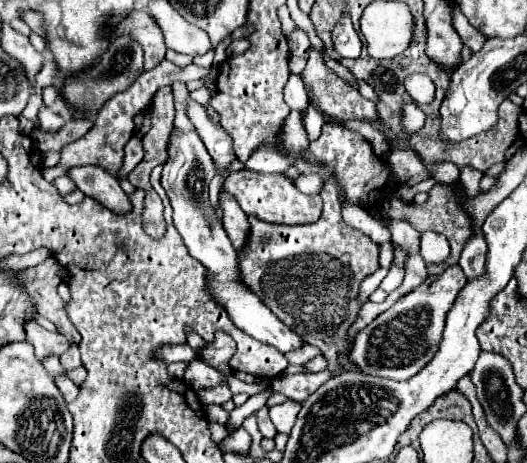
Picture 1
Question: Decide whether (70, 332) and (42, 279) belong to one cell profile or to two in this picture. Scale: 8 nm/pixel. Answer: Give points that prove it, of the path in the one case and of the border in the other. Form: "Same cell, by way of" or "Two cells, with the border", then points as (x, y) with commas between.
Same cell, by way of (50, 309)

